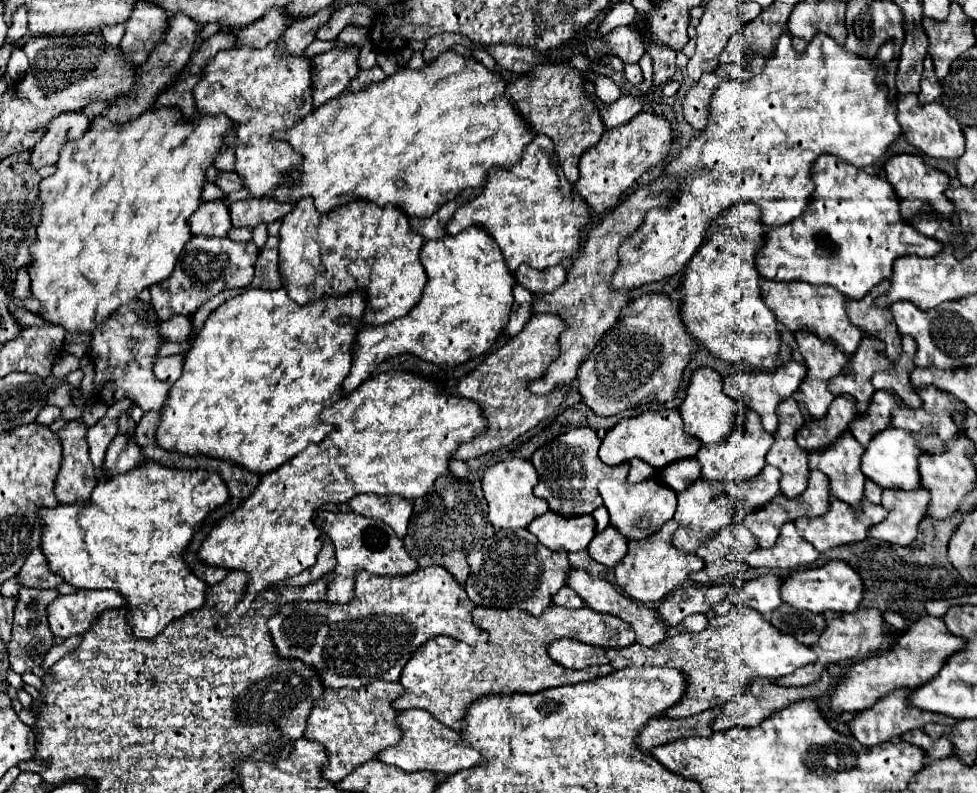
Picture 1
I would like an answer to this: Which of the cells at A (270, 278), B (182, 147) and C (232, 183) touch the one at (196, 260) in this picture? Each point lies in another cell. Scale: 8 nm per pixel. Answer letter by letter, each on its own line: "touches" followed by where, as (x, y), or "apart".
A: touches (254, 268)
B: touches (174, 265)
C: apart

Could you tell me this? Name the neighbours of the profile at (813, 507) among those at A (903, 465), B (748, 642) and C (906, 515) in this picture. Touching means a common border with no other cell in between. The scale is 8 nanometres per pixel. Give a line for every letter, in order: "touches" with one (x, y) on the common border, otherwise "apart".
A: apart
B: apart
C: apart

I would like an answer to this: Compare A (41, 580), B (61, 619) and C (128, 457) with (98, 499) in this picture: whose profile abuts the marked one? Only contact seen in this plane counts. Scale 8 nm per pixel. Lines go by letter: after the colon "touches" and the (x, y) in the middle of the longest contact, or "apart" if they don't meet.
A: touches (47, 566)
B: touches (108, 590)
C: touches (120, 474)

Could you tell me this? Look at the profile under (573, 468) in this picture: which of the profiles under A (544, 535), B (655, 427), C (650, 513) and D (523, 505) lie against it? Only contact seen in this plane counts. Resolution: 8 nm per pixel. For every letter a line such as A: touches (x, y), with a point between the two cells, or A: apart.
A: touches (570, 515)
B: touches (606, 463)
C: touches (607, 478)
D: touches (539, 497)

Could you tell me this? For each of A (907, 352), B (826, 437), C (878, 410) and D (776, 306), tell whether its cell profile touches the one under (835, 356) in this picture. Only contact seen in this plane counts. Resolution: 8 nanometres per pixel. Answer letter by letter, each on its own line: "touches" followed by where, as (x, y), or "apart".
A: apart
B: touches (827, 411)
C: apart
D: touches (823, 340)

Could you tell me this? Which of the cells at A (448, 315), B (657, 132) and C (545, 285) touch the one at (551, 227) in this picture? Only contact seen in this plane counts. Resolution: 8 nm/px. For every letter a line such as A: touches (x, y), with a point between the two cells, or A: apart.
A: touches (492, 238)
B: touches (582, 199)
C: touches (536, 267)

